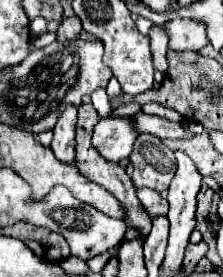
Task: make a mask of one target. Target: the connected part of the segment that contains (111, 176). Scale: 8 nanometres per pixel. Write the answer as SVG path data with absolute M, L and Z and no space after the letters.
M81 105L81 107L79 107L79 125L77 125L75 165L77 165L77 169L79 169L87 179L91 179L93 183L105 187L109 193L113 193L113 195L125 205L125 211L127 211L127 219L125 219L125 223L127 223L129 227L137 227L137 229L141 229L141 233L143 233L141 239L145 239L145 235L149 233L149 227L151 227L151 219L149 219L149 215L145 213L145 209L141 207L141 201L137 199L135 187L133 187L129 175L125 173L125 169L123 169L119 163L113 163L113 161L105 159L105 157L93 147L93 143L91 143L91 135L93 135L93 127L95 127L97 123L99 123L99 115L97 115L97 111L93 109L93 105Z

